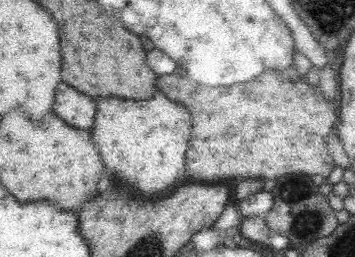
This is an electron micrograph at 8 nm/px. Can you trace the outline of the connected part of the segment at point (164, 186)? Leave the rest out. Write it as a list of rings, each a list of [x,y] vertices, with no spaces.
[[[64,83],[56,91],[54,112],[72,128],[91,133],[103,165],[117,187],[128,190],[138,200],[154,201],[168,197],[182,183],[192,131],[190,112],[184,105],[168,101],[158,93],[148,101],[98,99],[96,107],[90,97],[76,93]]]

